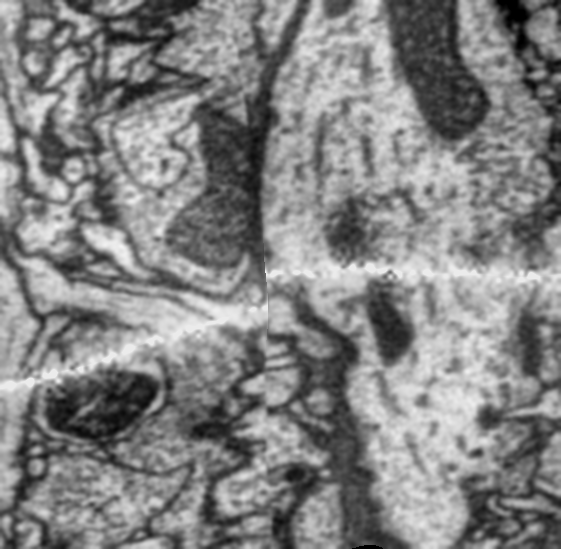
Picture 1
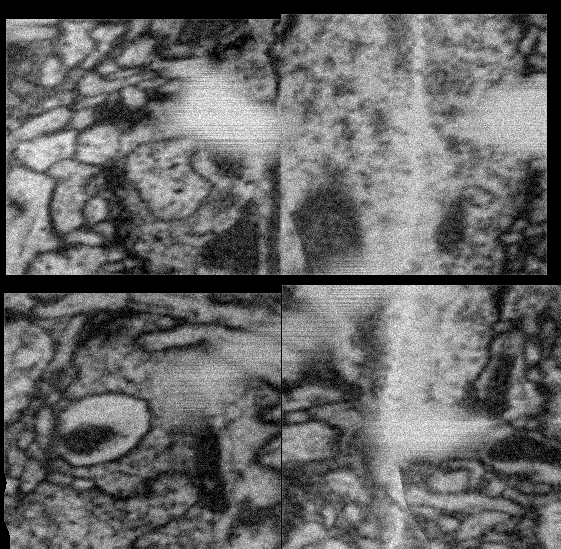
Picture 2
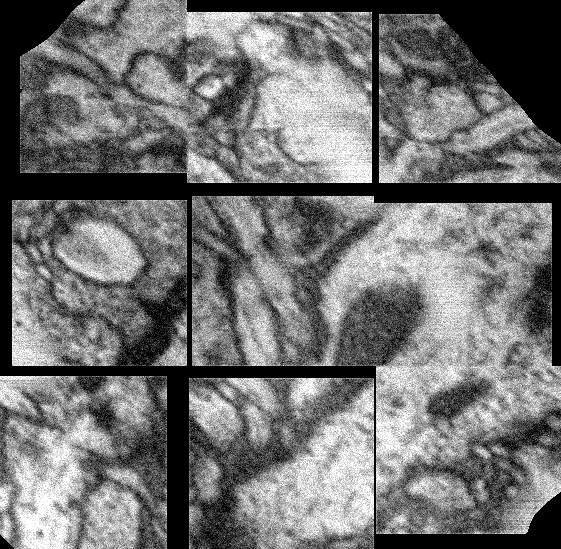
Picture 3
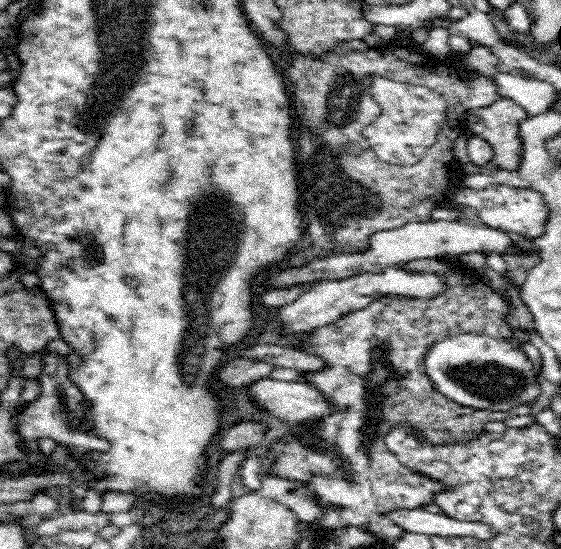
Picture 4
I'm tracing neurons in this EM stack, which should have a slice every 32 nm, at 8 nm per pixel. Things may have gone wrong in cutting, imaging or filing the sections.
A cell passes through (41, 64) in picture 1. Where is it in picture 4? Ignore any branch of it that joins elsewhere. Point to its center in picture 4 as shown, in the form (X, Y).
(516, 18)

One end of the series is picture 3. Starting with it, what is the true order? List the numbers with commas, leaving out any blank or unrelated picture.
3, 2, 4, 1

